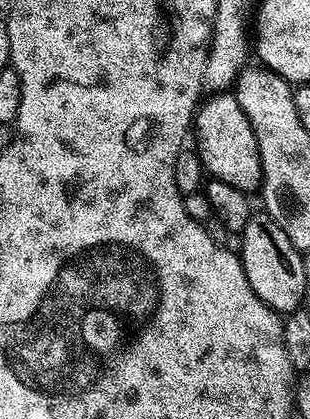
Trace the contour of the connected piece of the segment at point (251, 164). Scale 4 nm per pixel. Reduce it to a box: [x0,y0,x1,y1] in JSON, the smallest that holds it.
[192,93,262,192]

